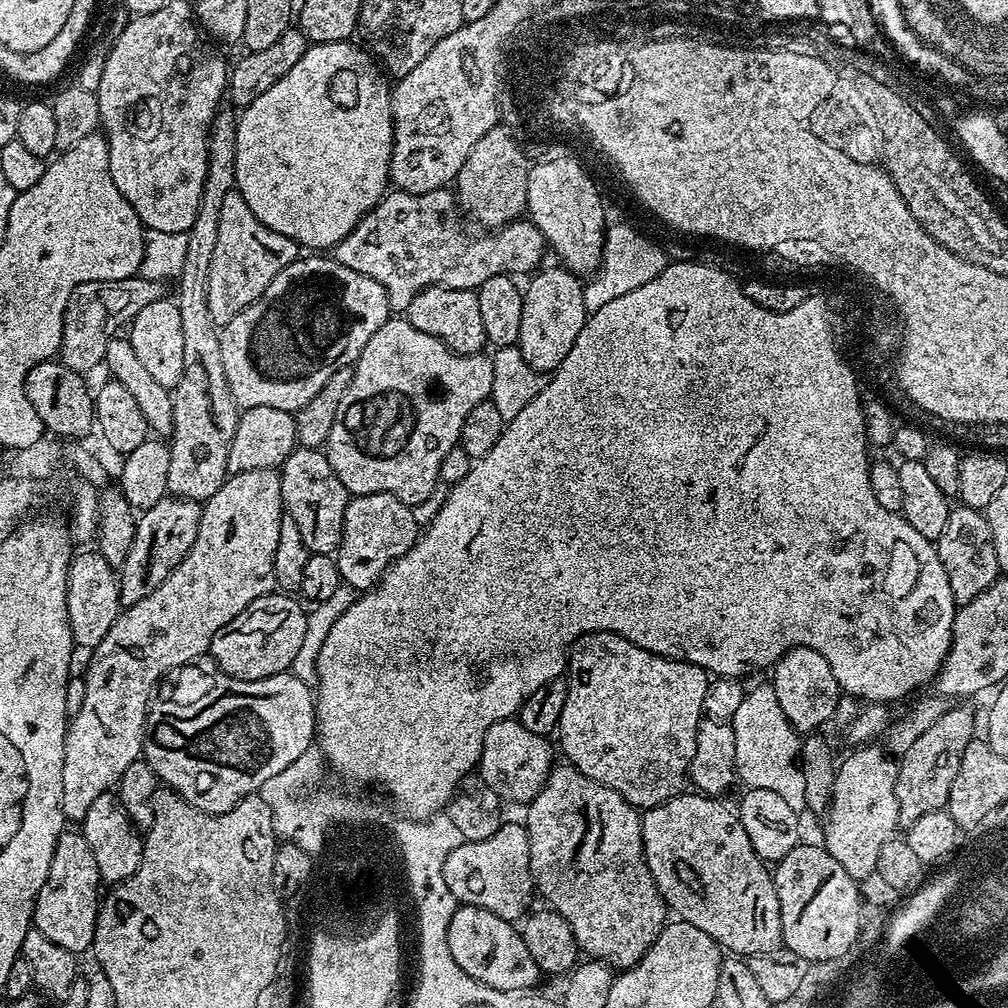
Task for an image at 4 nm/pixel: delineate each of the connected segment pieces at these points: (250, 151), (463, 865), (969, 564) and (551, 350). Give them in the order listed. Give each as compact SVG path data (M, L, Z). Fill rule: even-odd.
M352 42L312 44L306 50L306 54L302 54L302 58L298 58L298 63L289 72L282 74L282 78L278 78L278 82L274 82L274 86L270 86L270 90L266 90L266 94L258 94L258 98L254 98L254 102L250 102L250 106L239 113L236 122L235 191L240 192L242 198L246 198L246 206L250 206L250 210L254 210L254 218L258 218L258 222L270 226L270 230L274 230L278 234L286 234L286 238L290 238L295 244L308 250L335 249L336 244L342 242L342 238L346 238L346 234L350 234L350 230L354 230L354 226L358 226L358 222L384 197L384 193L390 188L390 173L392 171L392 94L390 84L387 84L389 81L382 75L377 61L363 47L355 48L354 45L355 43Z
M501 823L500 829L482 842L465 842L444 863L444 878L450 894L460 904L482 906L498 918L516 922L533 907L534 885L530 870L530 838L523 823Z
M953 507L946 518L946 530L942 530L934 543L957 605L969 604L978 598L978 594L982 594L982 590L986 590L986 586L990 586L1001 575L998 554L994 554L990 522L979 508Z
M563 266L545 267L531 277L532 280L523 289L522 330L518 345L522 358L541 374L555 372L557 366L570 354L570 346L574 346L574 338L582 330L590 312L584 306L584 284L581 277L568 271Z

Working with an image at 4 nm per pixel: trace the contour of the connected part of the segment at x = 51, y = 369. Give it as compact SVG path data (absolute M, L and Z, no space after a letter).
M59 359L38 362L30 374L24 379L26 398L30 398L30 406L34 406L38 418L42 418L45 429L56 436L64 436L69 441L83 441L88 431L93 431L96 419L94 396L88 392L88 384L81 373L68 369Z

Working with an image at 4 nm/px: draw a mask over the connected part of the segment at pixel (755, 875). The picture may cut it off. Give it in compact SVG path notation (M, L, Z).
M681 794L643 813L642 842L646 866L664 903L679 919L698 926L725 953L747 958L782 944L782 914L769 865L750 846L746 830L723 799Z

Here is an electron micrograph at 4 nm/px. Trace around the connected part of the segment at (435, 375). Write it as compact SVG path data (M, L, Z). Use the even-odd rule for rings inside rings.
M390 318L382 326L378 326L378 330L374 330L374 338L370 338L370 342L366 342L366 350L362 350L362 354L357 358L352 368L350 386L346 390L345 396L342 397L342 402L338 405L338 418L334 418L334 426L330 426L326 455L330 466L334 466L334 474L338 474L342 486L346 486L346 490L352 496L389 492L394 498L398 498L402 503L409 506L426 503L431 498L436 484L441 483L442 458L446 458L446 454L450 454L450 450L459 445L462 422L466 422L466 418L469 416L470 410L474 410L474 406L478 406L483 400L491 397L493 386L494 366L487 355L463 356L457 352L452 352L438 338L418 330L406 318Z

